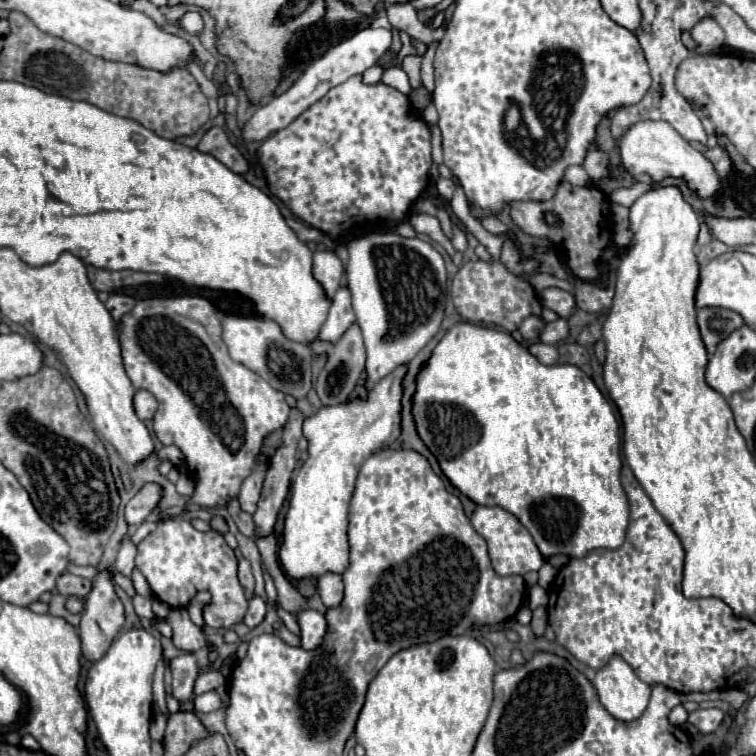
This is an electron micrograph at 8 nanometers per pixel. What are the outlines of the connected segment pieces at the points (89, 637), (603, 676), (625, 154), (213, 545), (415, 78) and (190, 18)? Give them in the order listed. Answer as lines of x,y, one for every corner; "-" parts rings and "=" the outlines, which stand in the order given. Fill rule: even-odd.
100,572
94,578
94,586
92,592
86,598
84,604
84,612
82,612
82,620
80,620
80,640
82,640
82,656
88,662
96,662
100,660
106,652
108,646
112,644
114,636
118,634
120,626
124,624
124,608
122,602
116,598
114,594
114,586
110,582
110,574
108,572
=
614,656
602,670
596,672
594,688
600,704
620,722
638,720
650,700
650,684
642,682
632,668
618,656
=
638,122
626,130
626,134
620,138
620,156
624,168
632,174
648,174
654,182
662,182
664,178
682,178
686,186
698,196
698,198
710,198
720,190
720,176
714,168
714,164
696,148
692,148
668,122
=
186,518
166,520
138,544
136,568
146,576
154,598
170,608
186,610
198,592
210,592
212,600
202,610
204,622
210,628
226,630
244,620
248,600
236,574
238,562
224,536
214,530
198,532
=
418,54
406,56
402,60
402,70
408,74
412,88
420,88
422,86
422,80
420,80
420,64
422,64
422,56
418,56
=
186,12
178,22
176,28
184,30
190,36
198,36
204,32
204,18
200,12

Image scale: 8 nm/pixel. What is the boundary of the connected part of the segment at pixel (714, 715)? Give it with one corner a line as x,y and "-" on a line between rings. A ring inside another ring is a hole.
708,708
708,710
696,710
696,712
692,712
690,716
688,716
688,720
702,732
702,734
710,734
710,732
714,732
720,724
722,724
722,720
724,720
724,716
726,716
726,712
722,712
720,708

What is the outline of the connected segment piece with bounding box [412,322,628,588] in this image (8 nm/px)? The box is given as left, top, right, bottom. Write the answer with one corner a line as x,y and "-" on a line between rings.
458,322
454,324
446,336
436,344
430,358
422,364
418,376
416,376
416,392
412,396
412,418
416,422
416,432
420,440
426,444
426,448
436,456
444,476
450,480
454,488
458,488
464,496
468,496
472,502
480,506
500,506
514,514
522,526
532,534
540,554
544,556
544,566
538,570
538,584
542,588
549,588
556,576
556,568
550,564
550,558
556,554
564,554
568,558
582,558
590,550
596,548
608,548
616,550
624,542
626,526
628,526
628,498
620,484
620,426
618,420
608,404
608,400
602,396
598,386
592,382
588,374
584,374
578,366
572,364
552,364
546,366
538,362
522,344
518,344
508,332
496,330
482,324
470,324
470,322

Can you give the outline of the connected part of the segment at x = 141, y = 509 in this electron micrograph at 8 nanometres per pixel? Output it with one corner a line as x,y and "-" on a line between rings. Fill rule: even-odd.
146,484
124,508
124,518
130,526
140,526
154,510
156,502
160,500
160,486

